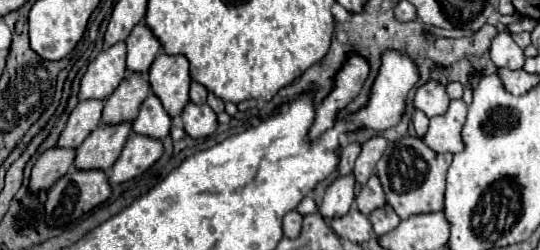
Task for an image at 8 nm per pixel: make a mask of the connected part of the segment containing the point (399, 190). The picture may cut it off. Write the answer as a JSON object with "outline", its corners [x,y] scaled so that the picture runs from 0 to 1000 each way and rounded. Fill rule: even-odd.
{"outline":[[[754,548],[724,572],[698,652],[698,700],[713,756],[720,820],[743,876],[776,852],[820,844],[824,700],[839,644],[835,612],[806,612],[776,548]]]}

